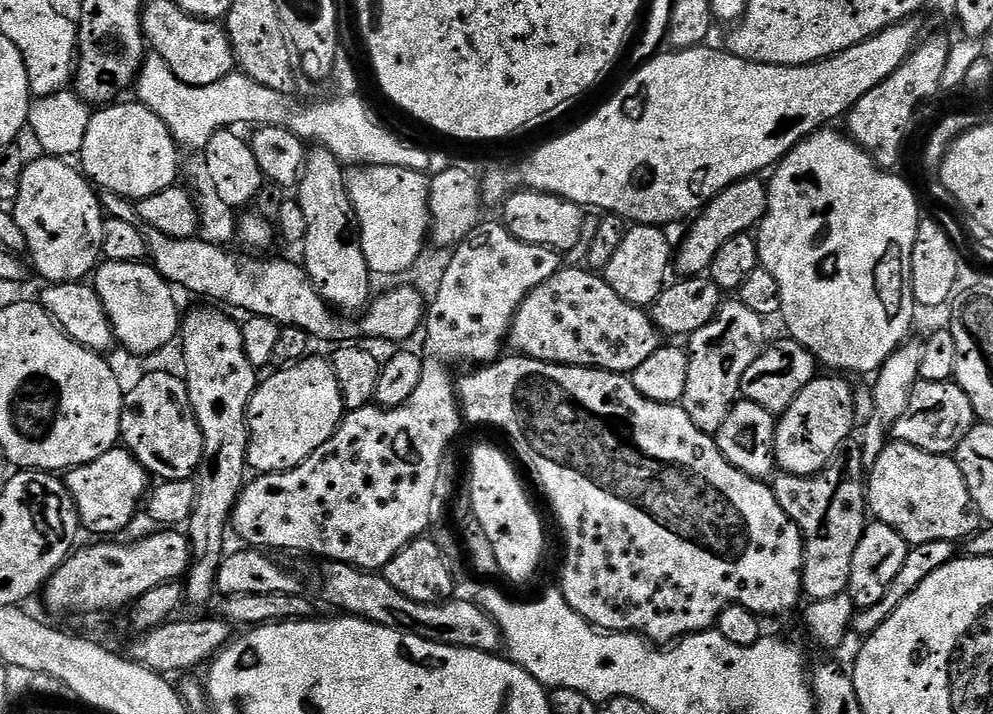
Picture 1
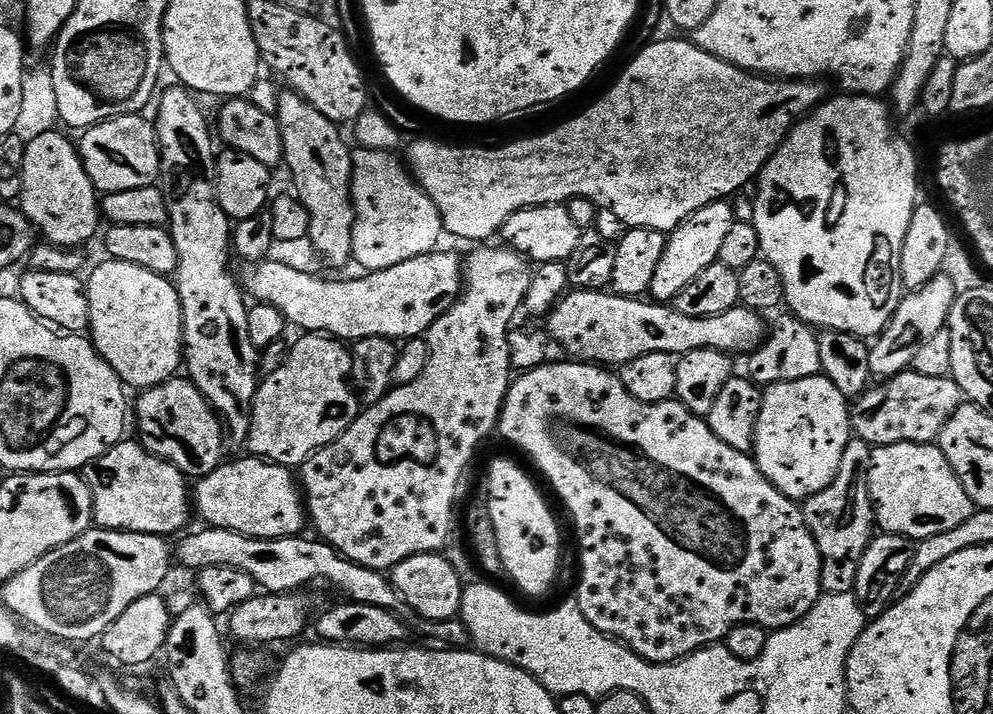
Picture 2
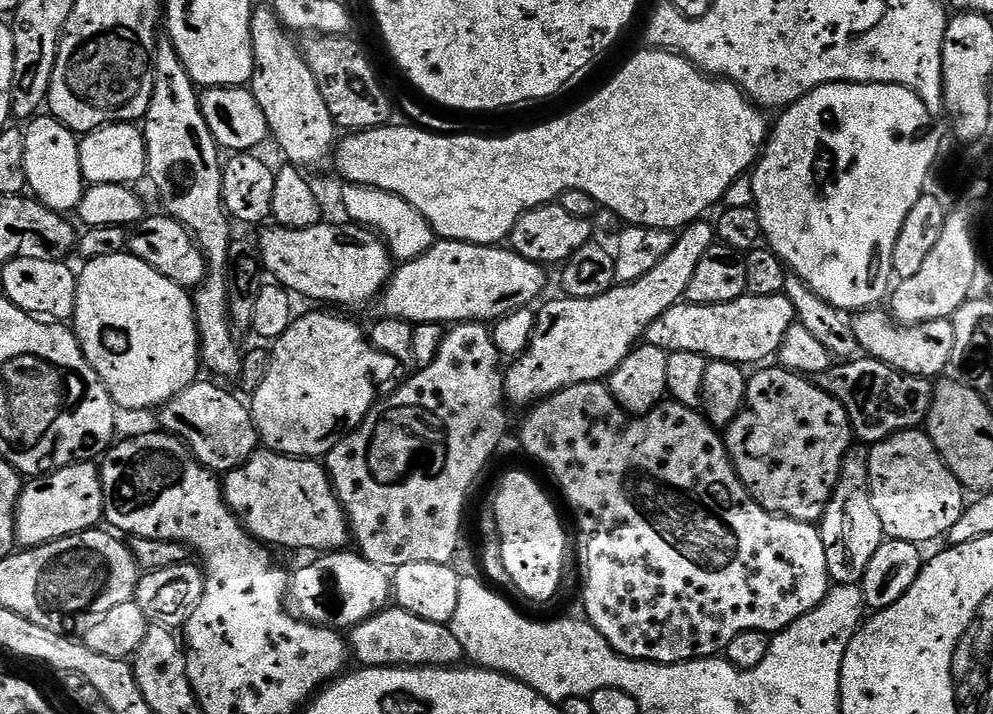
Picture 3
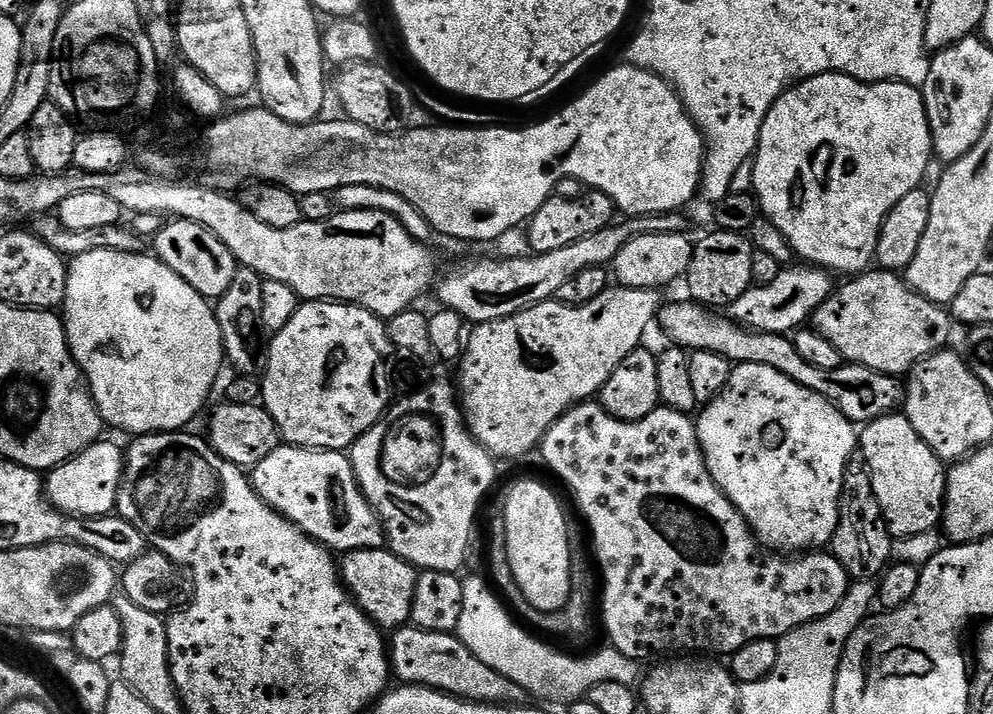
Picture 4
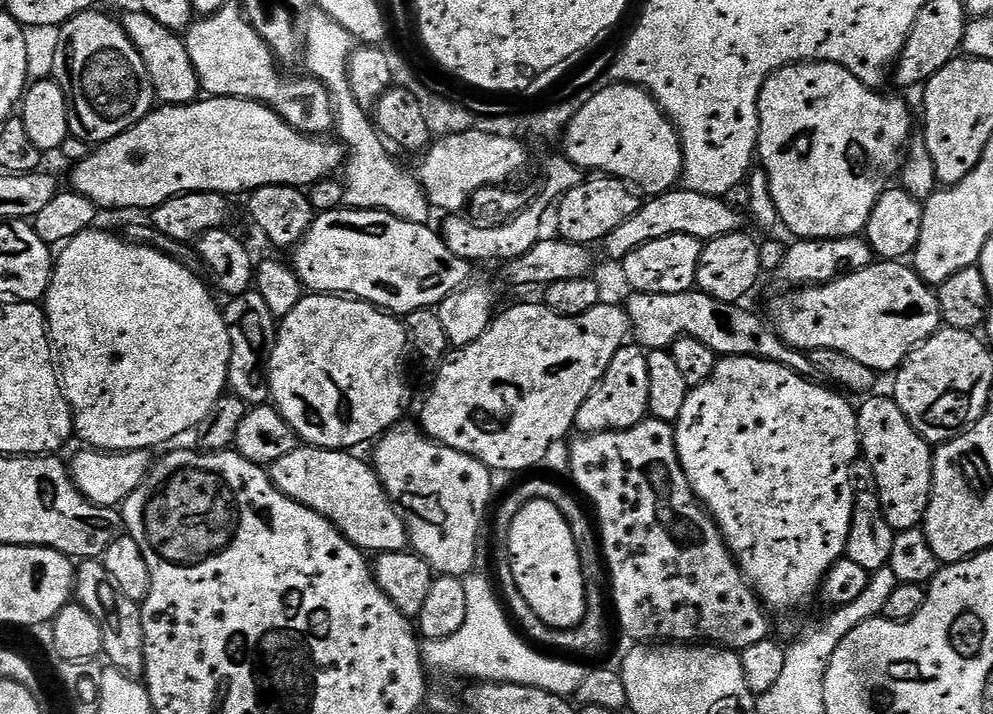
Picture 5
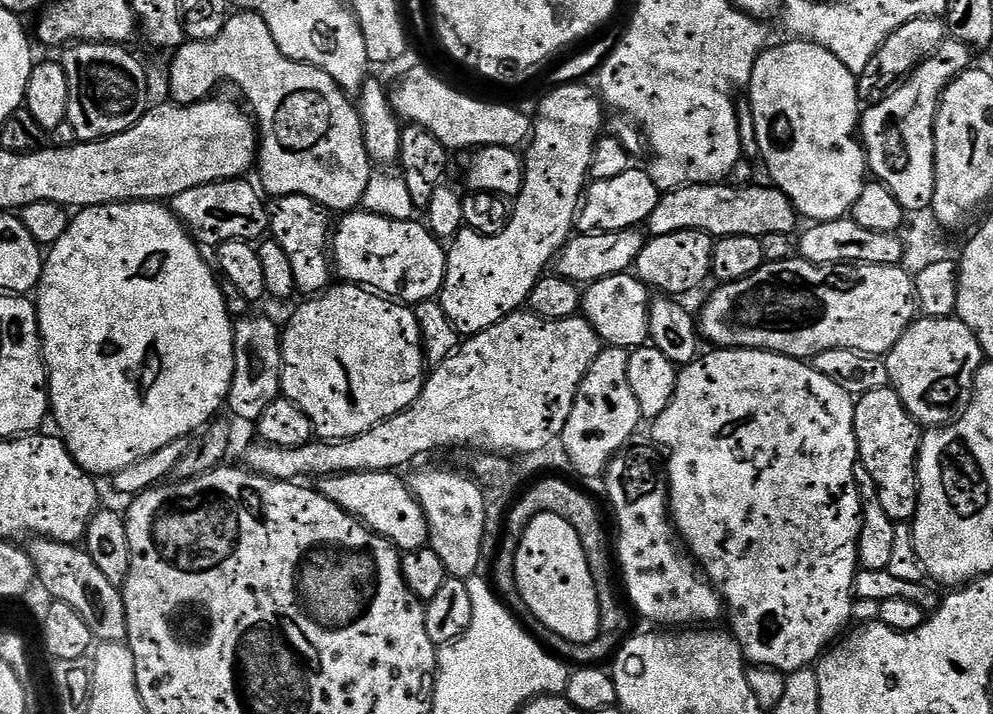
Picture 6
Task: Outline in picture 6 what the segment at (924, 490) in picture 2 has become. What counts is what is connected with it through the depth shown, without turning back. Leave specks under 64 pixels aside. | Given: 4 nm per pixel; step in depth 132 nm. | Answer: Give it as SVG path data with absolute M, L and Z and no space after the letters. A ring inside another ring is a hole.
M891 386L870 390L870 394L855 401L855 406L854 434L859 467L865 468L870 478L874 478L882 510L897 522L911 521L918 506L916 458L920 455L921 425L909 414L902 398L898 398Z

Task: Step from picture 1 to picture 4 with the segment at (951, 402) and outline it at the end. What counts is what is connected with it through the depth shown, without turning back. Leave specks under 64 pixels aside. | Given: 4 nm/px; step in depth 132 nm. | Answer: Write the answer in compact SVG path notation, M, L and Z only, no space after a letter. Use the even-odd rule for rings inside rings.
M665 303L658 317L658 328L672 339L669 341L677 348L692 352L710 350L714 354L722 354L732 361L733 365L770 366L770 370L778 370L778 374L786 374L786 378L798 382L798 386L806 386L822 394L846 419L857 426L866 425L871 420L883 416L891 416L903 409L906 388L901 377L847 362L834 370L822 370L822 366L810 366L810 362L804 361L798 354L795 339L787 335L779 336L769 332L756 332L753 328L744 328L719 311L703 304L687 303Z

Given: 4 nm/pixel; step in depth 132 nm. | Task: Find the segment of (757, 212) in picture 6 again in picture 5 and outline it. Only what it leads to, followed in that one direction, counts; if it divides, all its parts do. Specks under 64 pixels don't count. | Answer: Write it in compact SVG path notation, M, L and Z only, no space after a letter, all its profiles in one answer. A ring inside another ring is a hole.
M673 190L663 192L661 196L654 196L645 199L641 203L638 214L622 226L610 230L602 242L602 249L610 259L622 262L630 250L638 250L646 246L646 242L654 242L658 238L666 238L674 234L686 234L693 236L701 242L707 242L718 238L722 234L741 231L745 227L745 217L737 209L731 208L724 199L719 196L707 196L697 192L685 192L683 190Z

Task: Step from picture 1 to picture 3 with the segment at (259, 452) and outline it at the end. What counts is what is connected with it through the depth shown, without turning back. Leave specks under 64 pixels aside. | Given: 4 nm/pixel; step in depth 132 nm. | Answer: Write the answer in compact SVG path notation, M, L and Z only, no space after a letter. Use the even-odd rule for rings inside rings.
M320 311L324 312L308 312L305 316L297 315L286 330L286 334L282 334L274 341L270 348L271 360L268 373L262 380L257 392L250 396L250 407L252 409L252 417L256 423L256 432L260 435L260 444L267 451L281 452L283 456L298 456L301 458L327 457L328 452L334 450L334 446L338 446L338 442L345 440L366 419L369 410L377 403L378 395L376 396L376 384L372 381L372 371L375 370L376 363L381 363L382 357L380 353L369 342L363 327L360 329L352 320L343 320L340 316L331 316L328 313L331 311Z

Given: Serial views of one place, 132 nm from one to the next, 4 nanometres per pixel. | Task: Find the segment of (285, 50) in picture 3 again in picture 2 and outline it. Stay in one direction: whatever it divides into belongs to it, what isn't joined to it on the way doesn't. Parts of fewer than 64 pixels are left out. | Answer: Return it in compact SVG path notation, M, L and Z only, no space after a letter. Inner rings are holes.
M295 90L280 94L275 117L280 122L284 143L283 163L292 171L295 195L310 214L308 240L316 252L334 268L353 263L354 206L352 205L352 148L340 137L341 129L326 119L309 100Z

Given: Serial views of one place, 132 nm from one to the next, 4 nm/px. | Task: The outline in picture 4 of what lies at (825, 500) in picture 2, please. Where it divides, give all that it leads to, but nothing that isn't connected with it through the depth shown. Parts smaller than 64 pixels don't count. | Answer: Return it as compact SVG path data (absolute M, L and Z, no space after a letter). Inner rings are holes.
M854 454L846 466L844 475L844 499L840 501L840 521L830 545L833 556L842 562L853 581L876 580L889 567L892 560L894 537L888 533L882 506L874 494L868 464L864 457Z

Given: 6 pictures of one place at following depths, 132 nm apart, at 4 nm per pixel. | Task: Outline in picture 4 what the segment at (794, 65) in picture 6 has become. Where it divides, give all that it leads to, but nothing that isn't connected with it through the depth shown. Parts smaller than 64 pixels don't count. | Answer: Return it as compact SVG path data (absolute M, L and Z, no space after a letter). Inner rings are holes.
M827 72L821 76L804 80L801 84L795 84L792 88L787 88L774 102L774 106L770 106L770 110L762 122L760 141L756 143L754 159L750 164L750 169L752 168L750 188L759 203L762 216L782 232L795 255L800 260L804 259L801 261L833 274L839 274L839 272L863 274L873 267L876 259L876 247L882 230L882 222L886 222L890 210L894 210L894 206L898 206L898 202L902 202L902 198L906 198L906 194L910 194L925 183L924 175L928 172L928 163L931 160L934 160L932 131L921 89L899 82L863 84L860 80L850 78L841 72Z

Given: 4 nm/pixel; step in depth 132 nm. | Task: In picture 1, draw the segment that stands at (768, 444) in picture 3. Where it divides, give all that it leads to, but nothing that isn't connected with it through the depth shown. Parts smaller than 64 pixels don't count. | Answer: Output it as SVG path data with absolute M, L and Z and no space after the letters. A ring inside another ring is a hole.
M836 374L817 375L777 419L776 462L781 473L812 476L820 472L836 459L840 445L851 437L848 435L854 432L854 388L844 380L847 379Z

